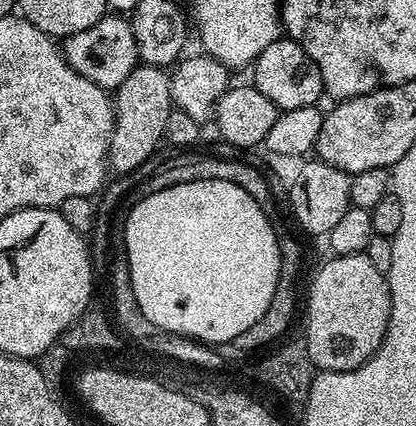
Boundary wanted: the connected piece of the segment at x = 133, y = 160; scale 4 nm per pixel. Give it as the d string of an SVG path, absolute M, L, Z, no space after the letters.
M137 64L126 83L114 91L116 125L108 148L108 163L113 174L132 173L162 145L166 119L173 107L169 74L159 65Z

